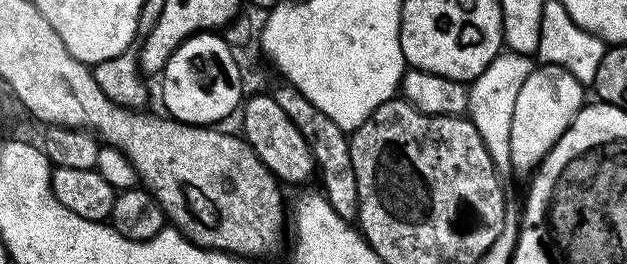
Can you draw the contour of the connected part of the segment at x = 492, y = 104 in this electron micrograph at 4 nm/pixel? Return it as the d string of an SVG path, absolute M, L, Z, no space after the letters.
M507 55L495 57L486 67L486 71L482 71L482 75L478 75L475 81L471 82L468 90L467 115L476 118L480 132L492 149L493 158L497 159L497 164L500 164L501 170L506 173L504 178L511 181L514 175L510 157L510 125L518 91L534 68L533 58L529 57L507 57Z

